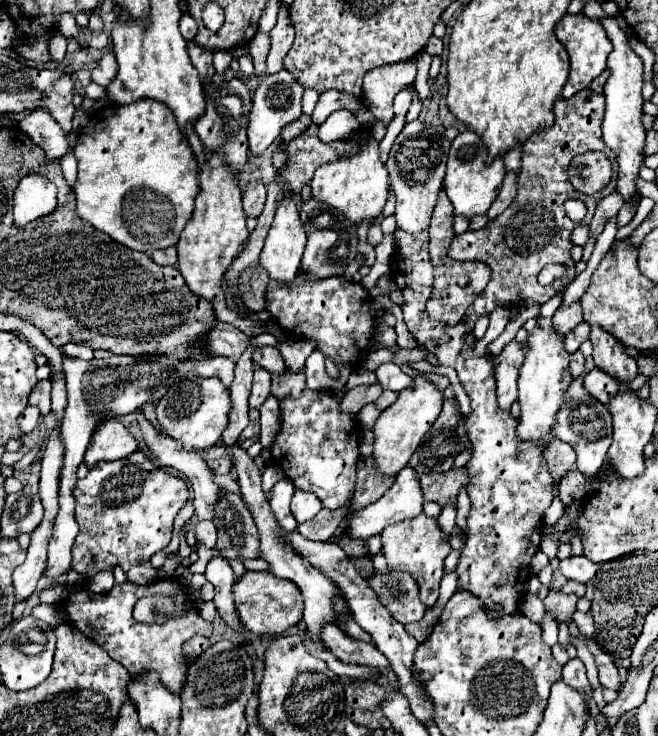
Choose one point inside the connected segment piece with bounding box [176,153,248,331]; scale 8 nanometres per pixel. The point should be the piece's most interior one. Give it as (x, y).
(212, 238)

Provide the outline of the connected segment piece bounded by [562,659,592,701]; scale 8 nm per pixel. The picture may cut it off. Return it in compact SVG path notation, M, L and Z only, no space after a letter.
M570 659L570 661L564 665L562 679L564 679L570 687L576 687L580 693L584 693L586 699L590 701L592 689L590 689L590 683L586 681L586 669L584 669L584 663L582 663L580 659Z

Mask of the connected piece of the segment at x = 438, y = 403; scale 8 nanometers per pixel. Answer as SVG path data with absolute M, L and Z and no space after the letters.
M416 377L410 387L400 391L398 401L382 411L382 415L378 417L378 421L374 425L374 435L376 435L374 459L376 459L376 469L380 473L396 475L400 469L404 469L408 465L408 461L410 461L412 453L416 451L416 447L420 445L422 437L428 433L428 429L440 415L442 403L444 403L442 391L426 377Z

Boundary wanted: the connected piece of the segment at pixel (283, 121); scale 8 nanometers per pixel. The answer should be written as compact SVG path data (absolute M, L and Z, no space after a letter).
M286 69L274 75L266 75L258 83L254 99L252 99L250 119L248 119L248 143L254 155L264 153L280 137L282 127L290 125L292 121L296 121L302 115L302 93L304 93L304 87Z

